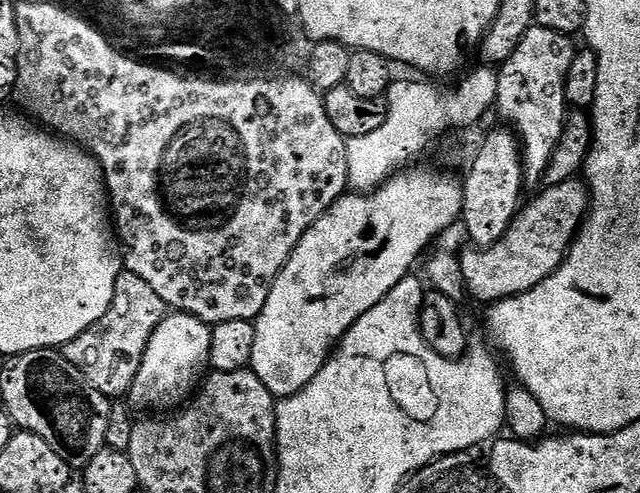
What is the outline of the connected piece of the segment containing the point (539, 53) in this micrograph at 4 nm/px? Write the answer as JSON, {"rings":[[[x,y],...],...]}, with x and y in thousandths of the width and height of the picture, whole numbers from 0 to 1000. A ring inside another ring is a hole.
{"rings":[[[833,51],[822,75],[809,83],[809,99],[803,99],[800,114],[778,136],[778,189],[772,225],[794,247],[789,252],[805,266],[813,284],[819,359],[827,373],[855,357],[872,286],[878,286],[878,262],[891,231],[884,156],[902,108],[894,87],[889,73],[866,59]]]}

